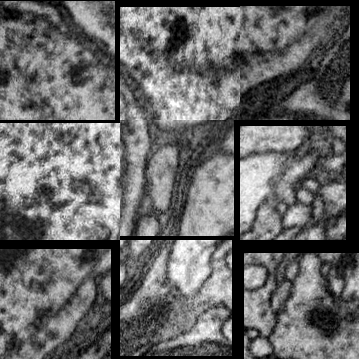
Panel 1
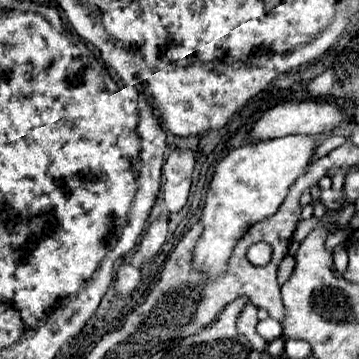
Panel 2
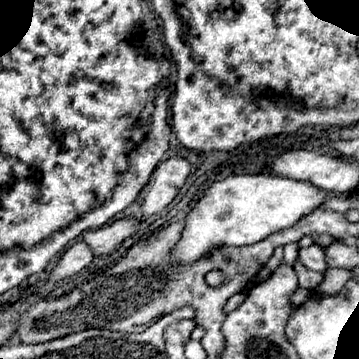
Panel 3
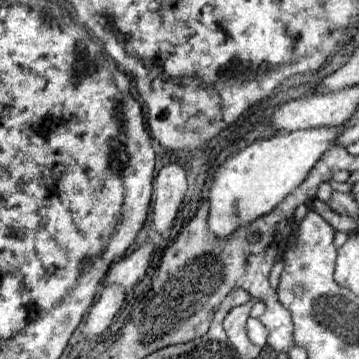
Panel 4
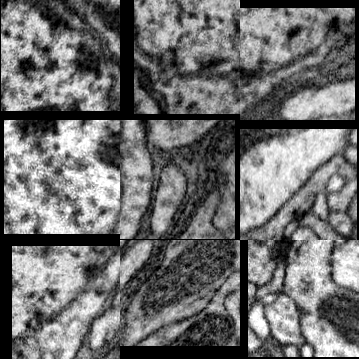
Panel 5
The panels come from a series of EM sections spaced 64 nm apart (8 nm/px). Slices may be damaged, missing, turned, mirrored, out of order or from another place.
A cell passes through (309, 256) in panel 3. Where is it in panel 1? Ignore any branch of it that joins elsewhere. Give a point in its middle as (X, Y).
(298, 215)

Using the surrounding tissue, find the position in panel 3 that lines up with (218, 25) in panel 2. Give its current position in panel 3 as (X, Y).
(285, 49)

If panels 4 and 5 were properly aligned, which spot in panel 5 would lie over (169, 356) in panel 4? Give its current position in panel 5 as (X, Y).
(165, 339)

